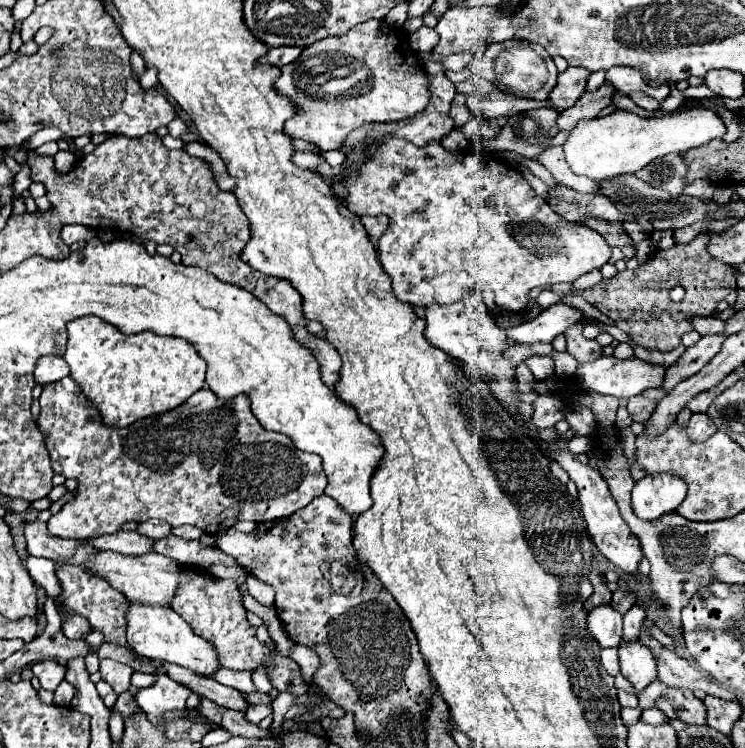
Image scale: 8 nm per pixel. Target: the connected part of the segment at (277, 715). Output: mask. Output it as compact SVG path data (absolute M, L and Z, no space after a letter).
M280 692L277 698L273 701L273 722L269 726L268 730L276 732L281 727L284 719L284 715L293 706L296 697L287 692Z

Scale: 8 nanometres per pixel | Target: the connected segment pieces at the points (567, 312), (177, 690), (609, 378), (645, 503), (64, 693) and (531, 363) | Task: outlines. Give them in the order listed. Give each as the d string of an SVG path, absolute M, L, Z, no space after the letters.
M557 302L549 308L545 308L535 320L505 328L505 334L507 334L507 338L521 342L521 344L551 342L557 334L565 332L569 326L577 324L581 318L583 318L583 310Z
M155 674L157 682L151 688L141 688L137 694L137 704L145 710L147 720L157 726L161 732L165 728L165 712L185 710L185 700L191 696L189 690L183 690L167 674Z
M603 356L595 362L579 366L573 376L579 378L579 382L583 382L583 386L587 386L587 388L591 388L599 394L611 394L615 398L631 398L631 396L641 394L643 390L659 388L665 380L665 372L667 372L667 366L653 364L653 362L643 362L639 358L619 360L619 358L613 358L613 356Z
M647 474L633 488L633 510L641 520L673 512L687 496L687 484L673 474Z
M63 680L54 692L53 704L57 706L69 706L74 694L75 689L73 686L66 680Z
M531 356L525 362L533 372L535 380L547 380L549 376L555 374L555 362L551 356Z

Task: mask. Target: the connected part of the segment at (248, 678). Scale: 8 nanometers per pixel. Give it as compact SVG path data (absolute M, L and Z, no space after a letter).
M221 668L221 672L211 674L209 678L217 680L223 686L233 686L235 690L243 690L243 692L256 692L253 686L252 672L249 671L235 671Z

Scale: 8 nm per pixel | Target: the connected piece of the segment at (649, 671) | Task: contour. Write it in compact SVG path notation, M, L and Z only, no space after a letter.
M629 642L619 646L619 660L623 676L633 684L637 692L645 690L653 680L657 680L653 654L641 642Z

